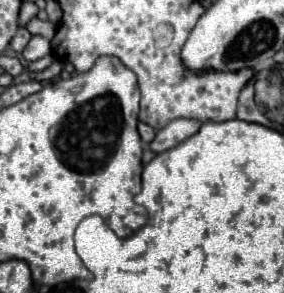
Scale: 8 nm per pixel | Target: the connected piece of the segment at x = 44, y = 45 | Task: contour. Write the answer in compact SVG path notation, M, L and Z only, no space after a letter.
M31 37L31 41L27 43L27 47L25 47L25 51L23 51L23 57L25 57L27 61L37 61L37 59L45 57L47 53L51 53L49 41L43 39L43 37Z

